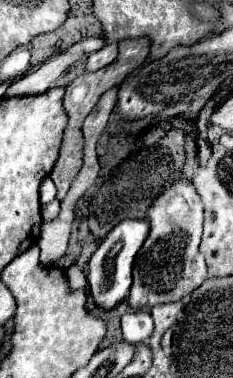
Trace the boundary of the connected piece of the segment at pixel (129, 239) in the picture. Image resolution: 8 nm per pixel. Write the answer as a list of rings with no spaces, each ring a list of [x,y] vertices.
[[[124,219],[104,237],[104,241],[100,243],[100,247],[96,249],[96,253],[92,255],[88,263],[88,283],[90,283],[90,291],[98,307],[112,309],[128,297],[128,289],[132,285],[132,263],[142,243],[146,241],[148,233],[150,233],[148,219],[142,219],[142,221]]]

